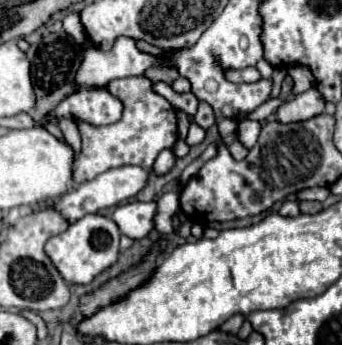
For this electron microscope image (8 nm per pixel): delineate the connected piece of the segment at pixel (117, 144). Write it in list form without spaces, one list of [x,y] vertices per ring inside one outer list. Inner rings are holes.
[[[127,77],[127,79],[111,81],[107,85],[107,89],[113,91],[113,95],[117,95],[125,103],[123,117],[117,123],[105,125],[105,127],[89,127],[89,123],[79,123],[83,151],[87,155],[97,153],[97,157],[77,157],[77,161],[73,163],[73,181],[75,183],[89,181],[103,171],[113,169],[113,167],[121,167],[121,165],[139,165],[145,171],[149,171],[155,157],[159,155],[159,151],[171,149],[177,141],[175,109],[167,99],[163,99],[161,95],[157,95],[151,89],[149,79]]]

